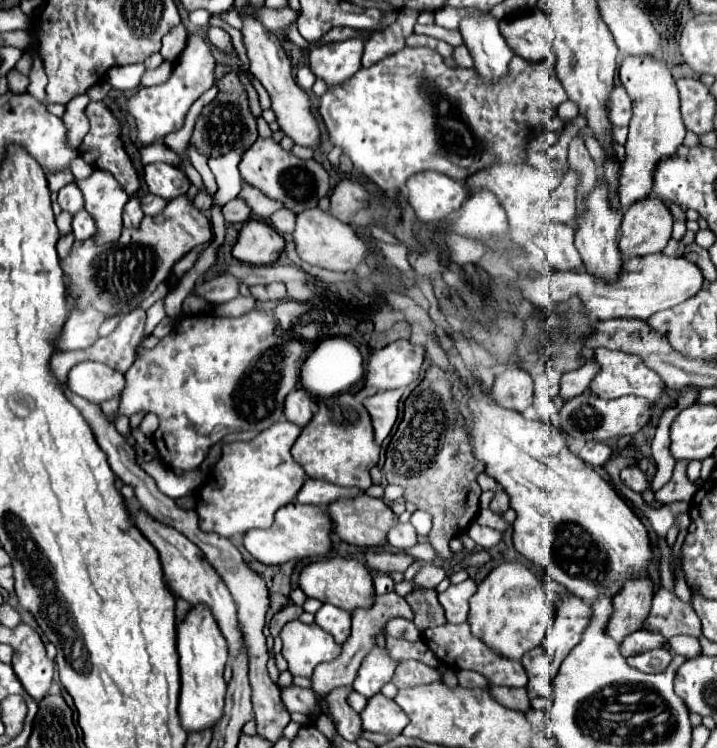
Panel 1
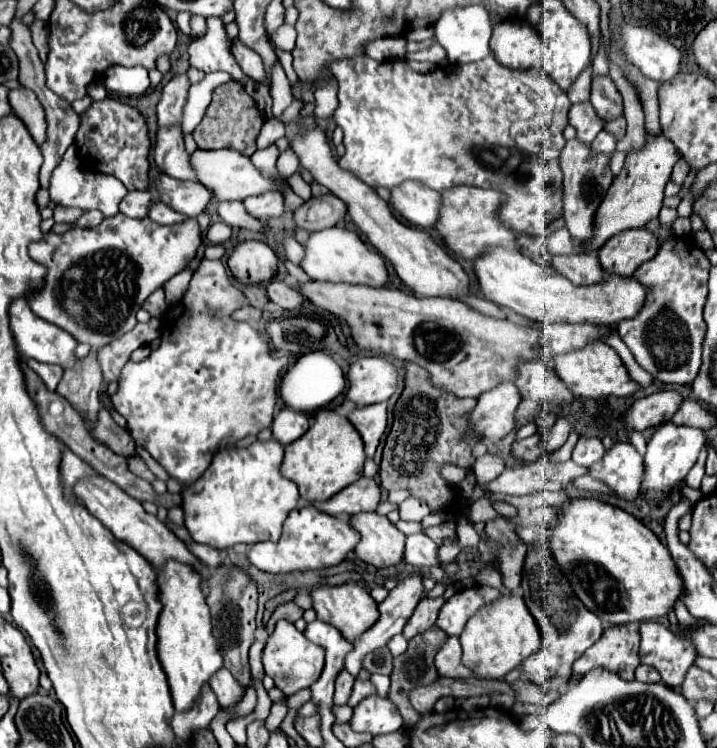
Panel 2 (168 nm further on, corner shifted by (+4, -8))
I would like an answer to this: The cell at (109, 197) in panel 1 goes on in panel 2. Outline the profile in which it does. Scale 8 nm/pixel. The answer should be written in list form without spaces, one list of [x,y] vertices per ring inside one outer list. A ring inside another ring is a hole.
[[[72,146],[66,150],[58,168],[52,172],[52,182],[50,182],[48,190],[50,190],[50,200],[54,204],[78,206],[78,208],[86,208],[86,210],[100,210],[100,212],[104,212],[106,218],[118,214],[118,204],[122,202],[122,198],[128,192],[126,186],[122,182],[118,182],[118,178],[114,178],[114,176],[100,174],[100,172],[80,172],[76,150]]]

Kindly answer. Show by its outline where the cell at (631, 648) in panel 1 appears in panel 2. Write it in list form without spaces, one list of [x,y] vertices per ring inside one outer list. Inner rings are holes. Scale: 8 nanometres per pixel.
[[[658,622],[640,624],[640,660],[642,664],[654,666],[662,682],[672,690],[680,690],[686,670],[694,664],[698,652],[690,640],[676,638],[666,626]]]

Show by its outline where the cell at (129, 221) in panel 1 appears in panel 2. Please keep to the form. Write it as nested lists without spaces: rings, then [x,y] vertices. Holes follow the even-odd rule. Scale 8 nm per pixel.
[[[138,190],[138,192],[128,192],[124,200],[120,202],[120,212],[132,218],[144,218],[148,216],[148,208],[152,204],[152,196],[148,190]]]

